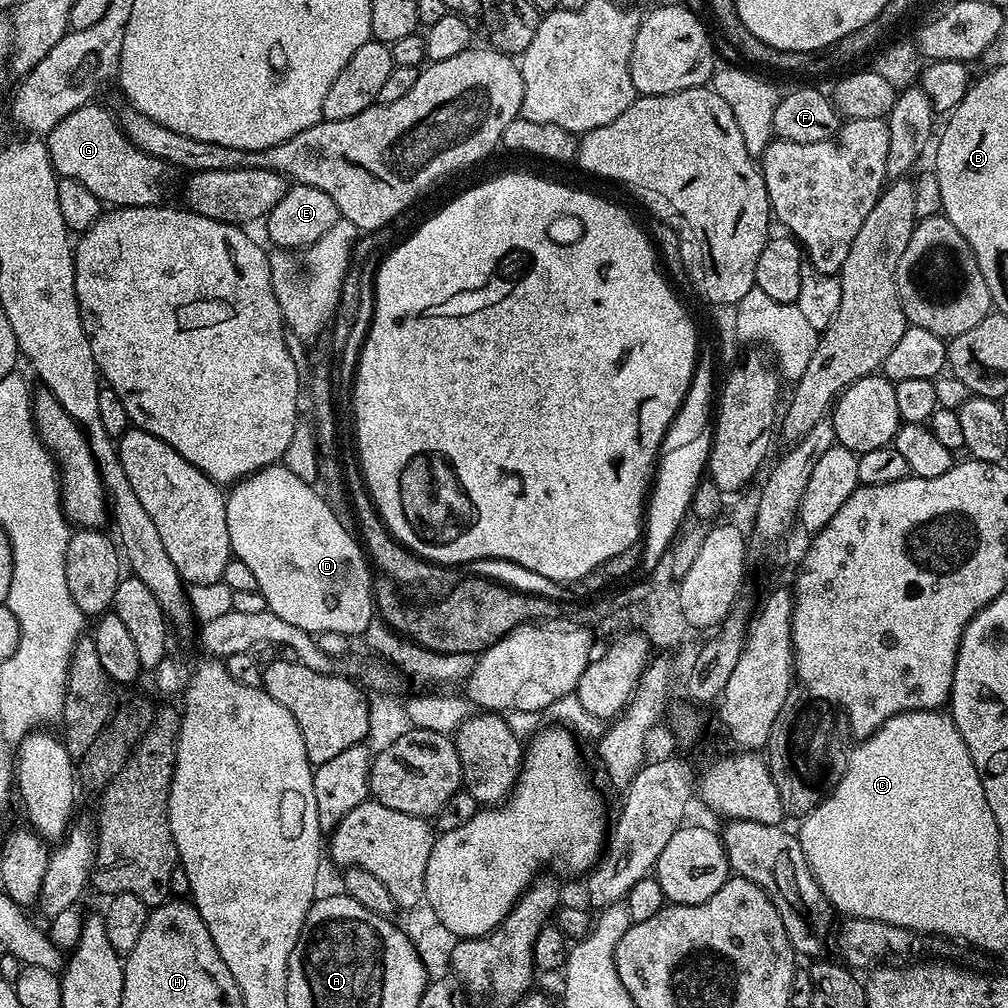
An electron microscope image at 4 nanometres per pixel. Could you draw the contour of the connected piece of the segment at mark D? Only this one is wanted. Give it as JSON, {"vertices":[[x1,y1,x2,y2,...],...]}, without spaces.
{"vertices":[[275,464,255,472,252,476,236,481,231,485,226,496,226,530,230,530,230,546,235,559,246,562,250,566,254,578,258,578,258,590,266,598,268,611,278,614,285,622,298,626,298,630,319,634,321,632,333,631,334,634,342,634,349,638,359,637,368,628,368,624,374,618,374,576,370,570,370,561,362,547,361,541,355,535,348,533,348,528,336,517,336,512,315,492,311,483,301,480,283,464]]}

